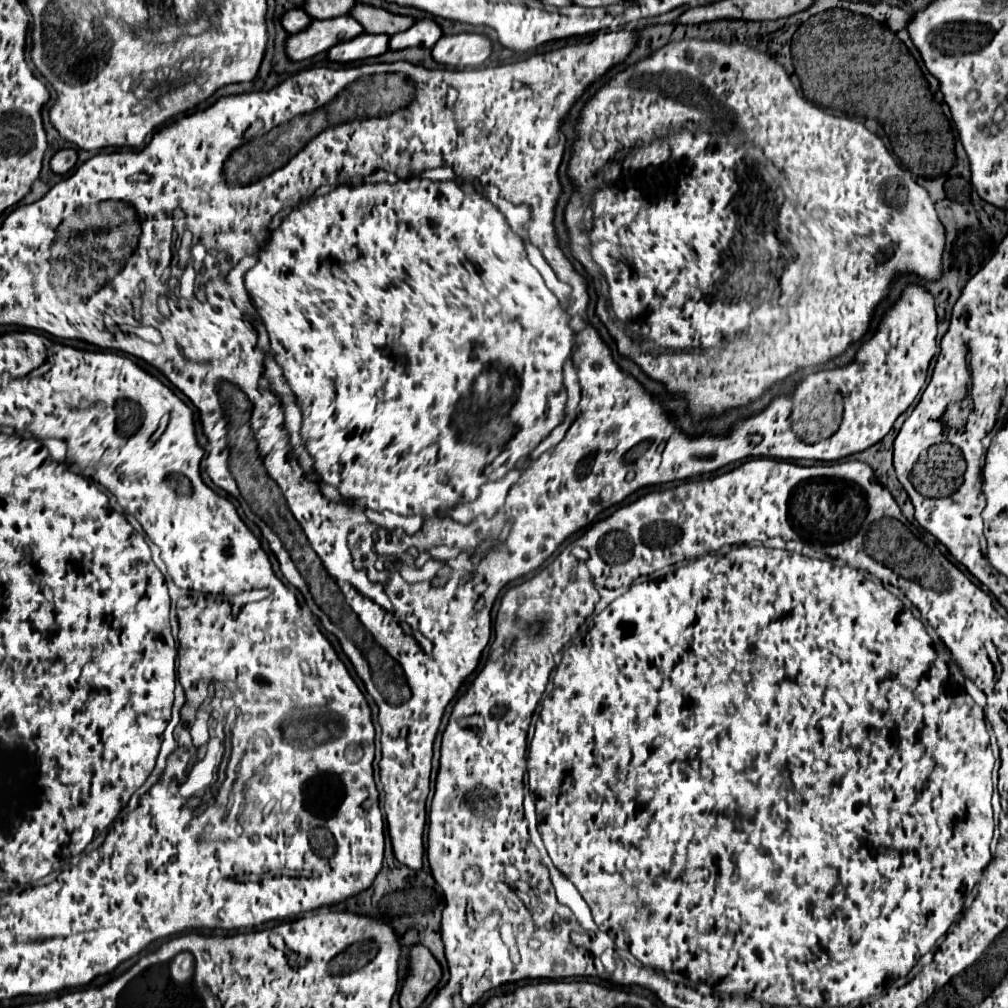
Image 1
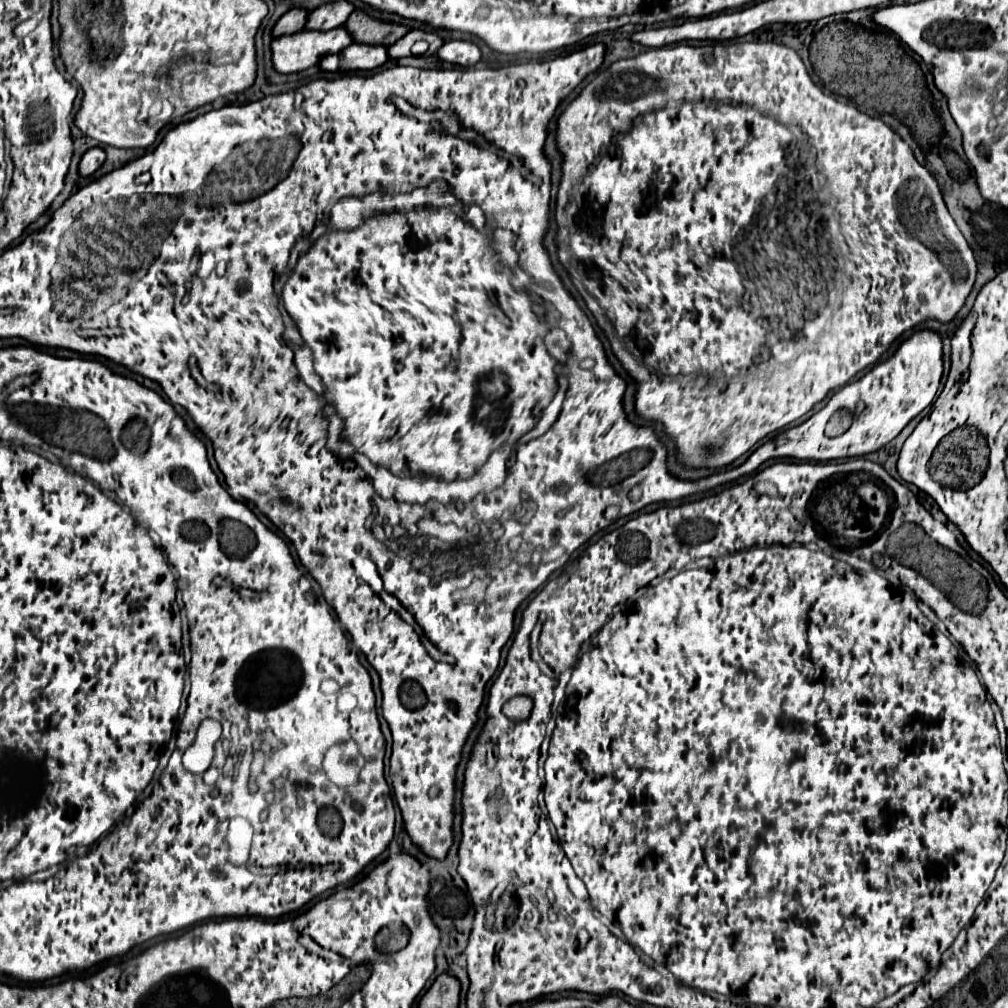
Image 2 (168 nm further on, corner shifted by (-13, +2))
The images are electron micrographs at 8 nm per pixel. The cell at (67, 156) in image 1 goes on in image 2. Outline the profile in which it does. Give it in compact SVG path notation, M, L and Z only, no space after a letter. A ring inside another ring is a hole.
M89 148L89 150L83 154L81 162L79 162L79 174L81 174L81 176L91 176L91 174L103 164L103 160L105 160L103 148Z

